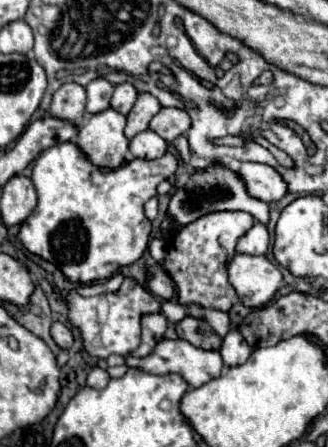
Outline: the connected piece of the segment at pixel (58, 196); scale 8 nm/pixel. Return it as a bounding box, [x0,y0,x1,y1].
[17,142,177,284]

